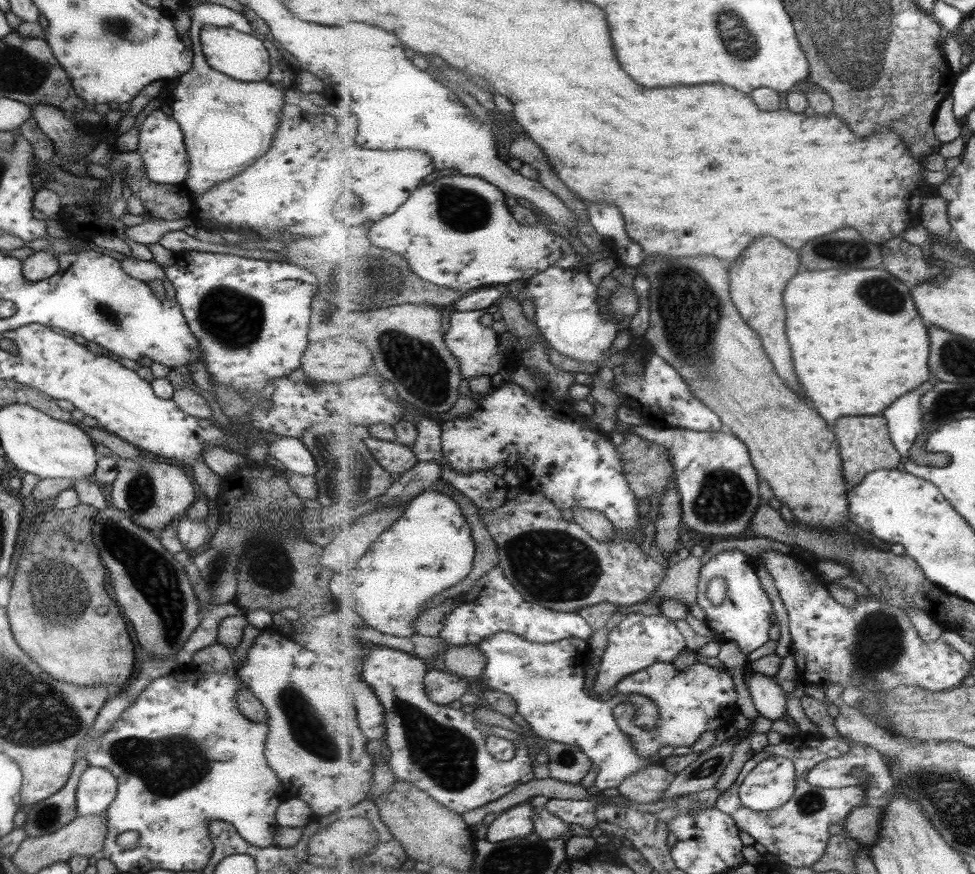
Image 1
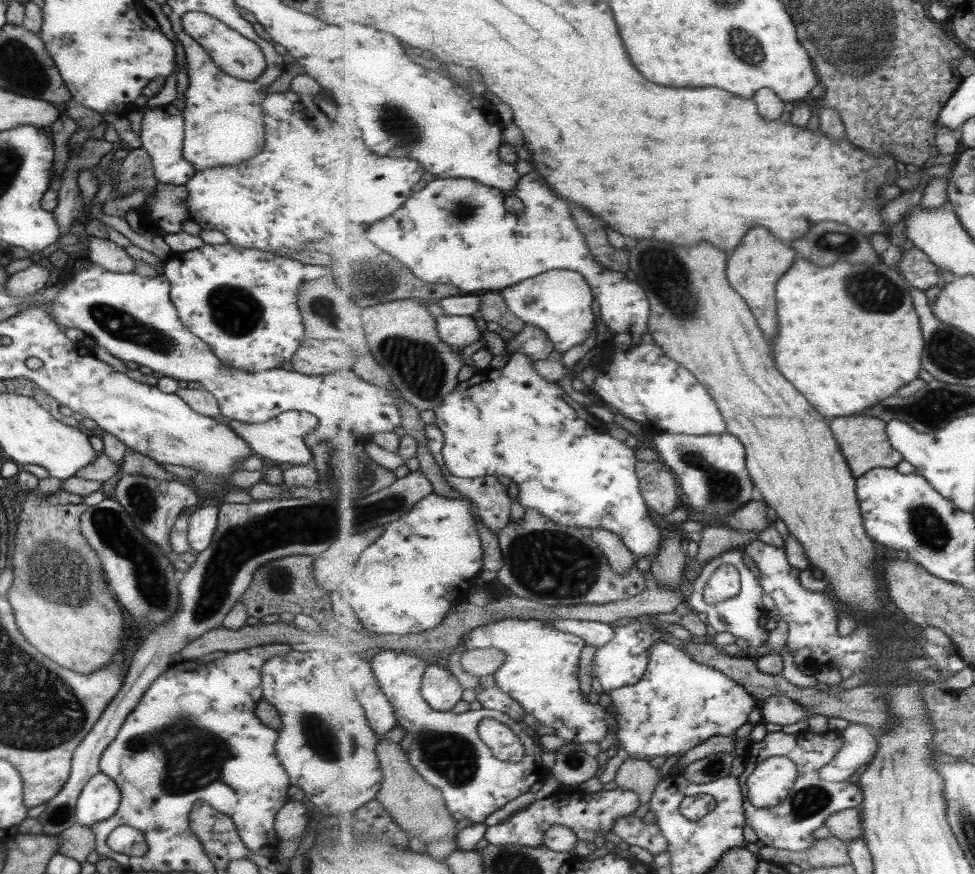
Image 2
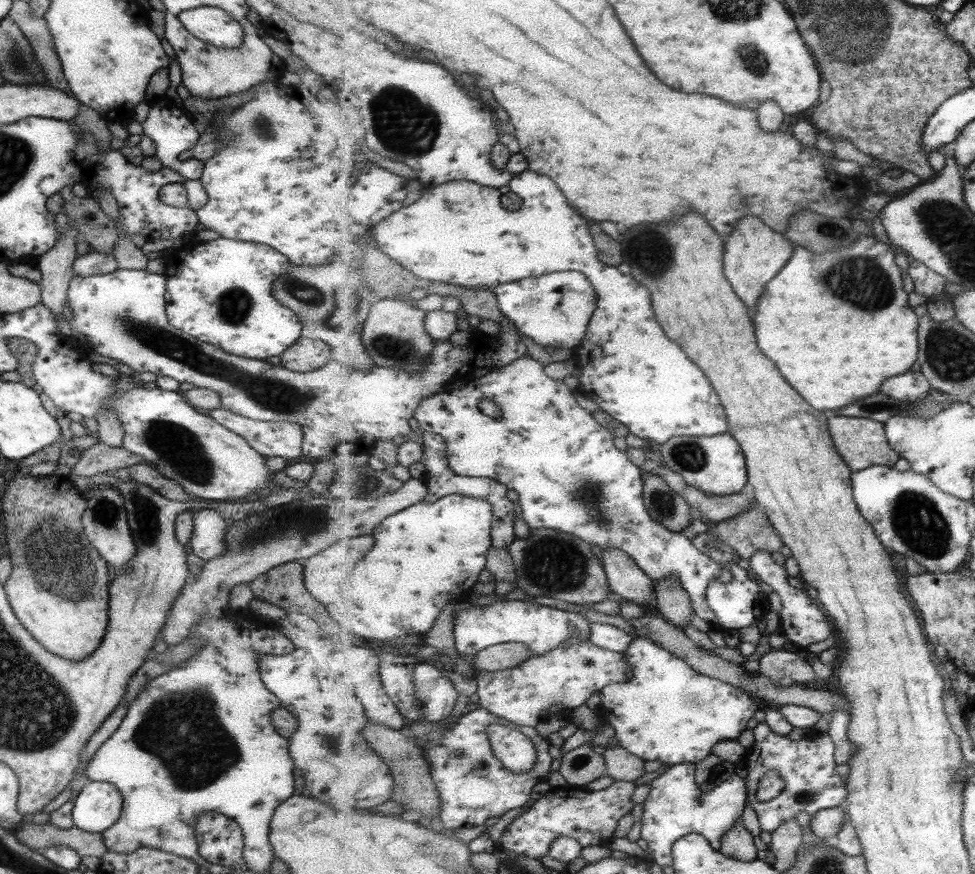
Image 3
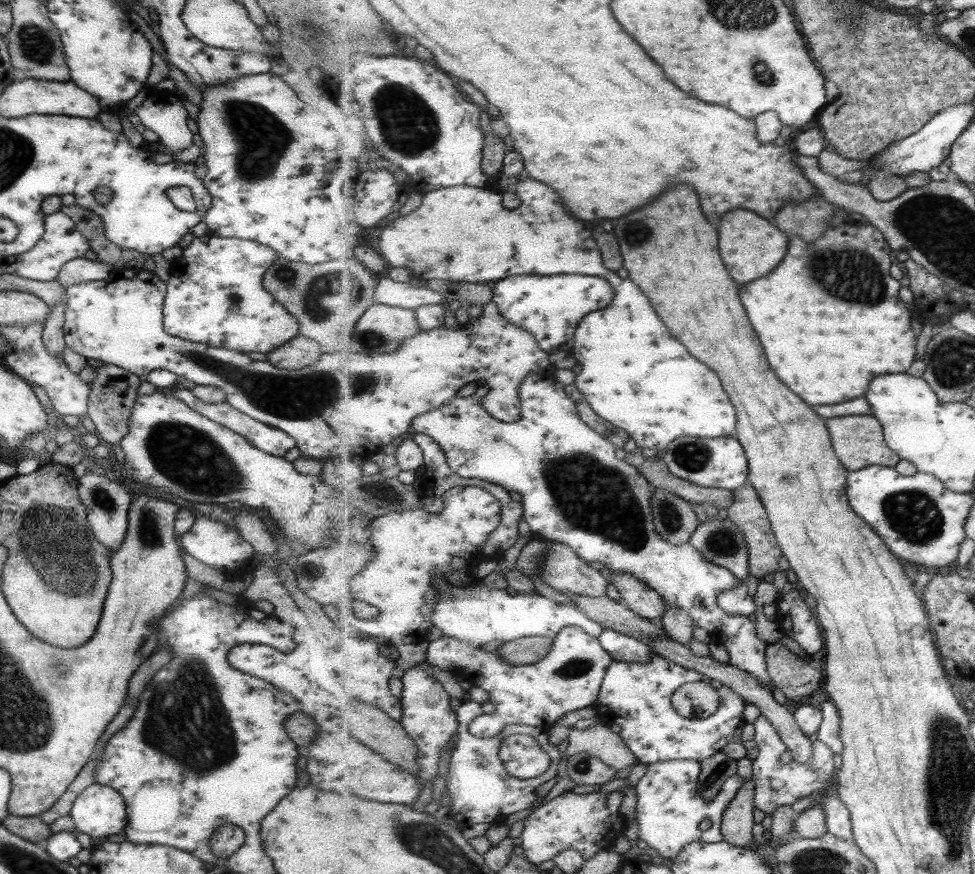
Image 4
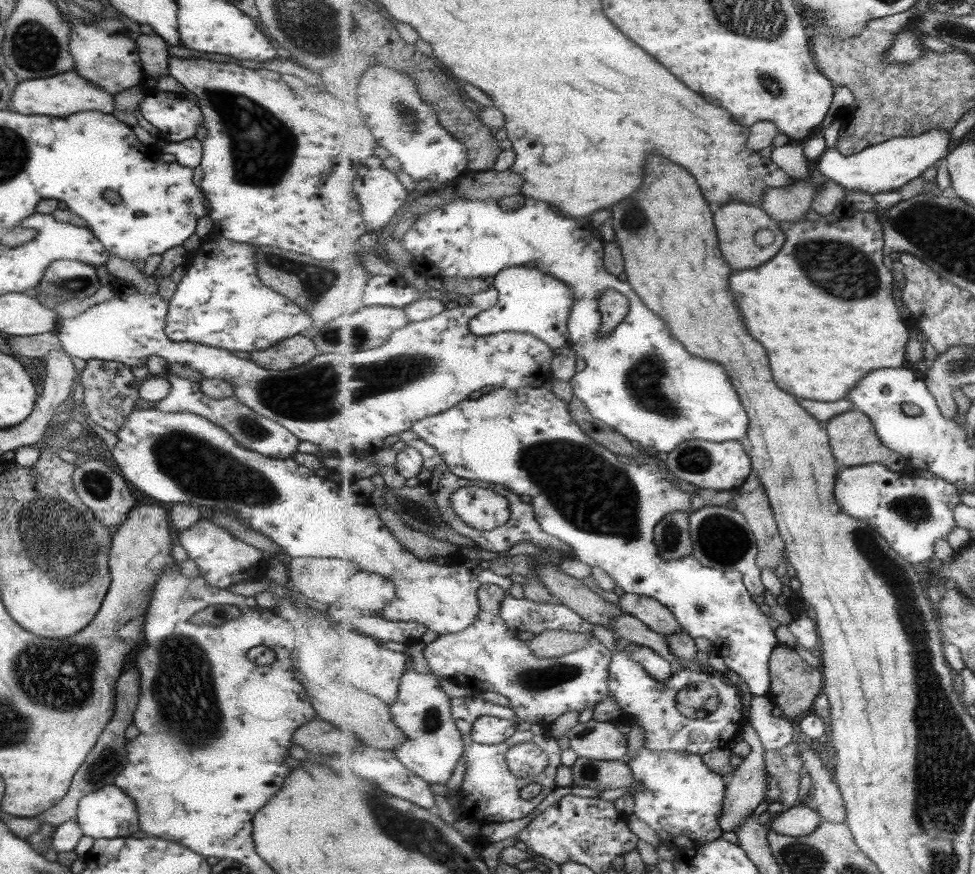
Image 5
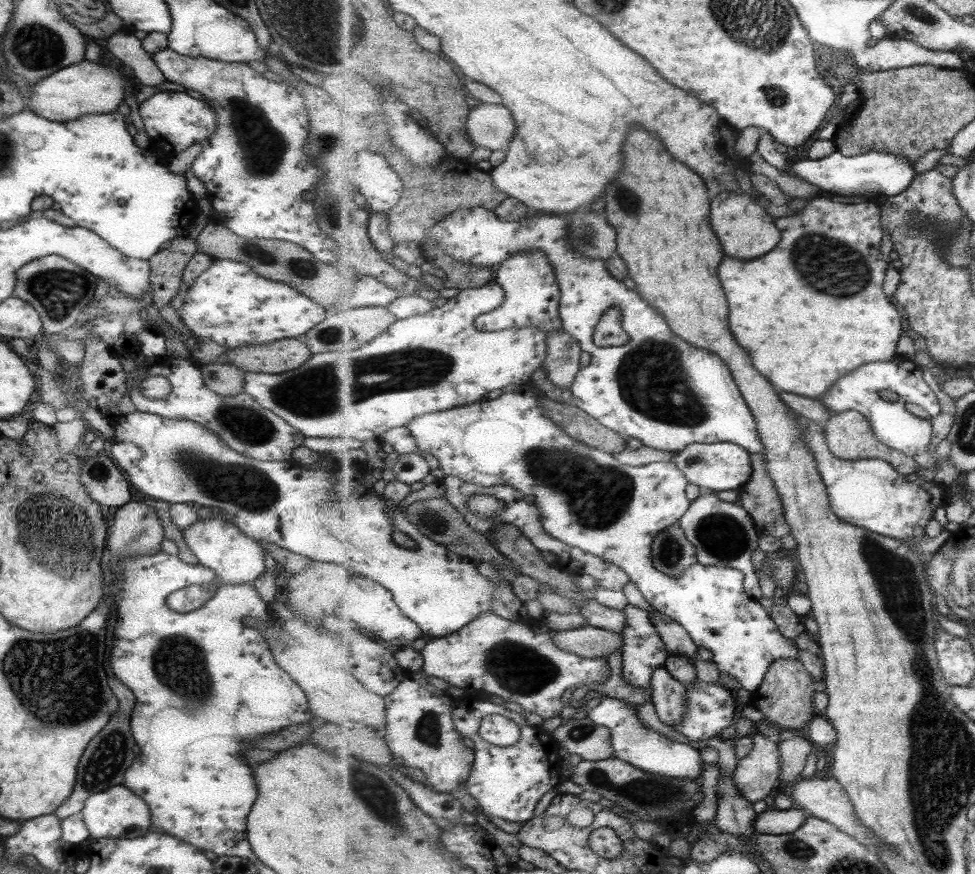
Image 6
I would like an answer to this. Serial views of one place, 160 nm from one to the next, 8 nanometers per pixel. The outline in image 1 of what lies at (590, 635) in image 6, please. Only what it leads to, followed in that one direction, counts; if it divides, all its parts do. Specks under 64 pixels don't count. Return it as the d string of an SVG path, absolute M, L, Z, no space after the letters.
M446 646L443 647L444 662L451 673L461 677L479 676L486 672L488 658L477 646Z

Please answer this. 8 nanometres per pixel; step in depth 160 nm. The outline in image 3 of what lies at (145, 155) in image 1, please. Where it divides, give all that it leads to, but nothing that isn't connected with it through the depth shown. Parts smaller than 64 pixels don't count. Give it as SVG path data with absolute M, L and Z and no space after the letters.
M156 99L150 102L147 117L141 126L142 134L154 142L156 151L153 157L161 162L163 168L171 168L173 172L183 175L183 178L198 180L203 171L203 163L193 157L181 160L178 157L182 152L191 150L196 145L199 134L192 121L193 118L178 103L169 99L165 99L165 102Z

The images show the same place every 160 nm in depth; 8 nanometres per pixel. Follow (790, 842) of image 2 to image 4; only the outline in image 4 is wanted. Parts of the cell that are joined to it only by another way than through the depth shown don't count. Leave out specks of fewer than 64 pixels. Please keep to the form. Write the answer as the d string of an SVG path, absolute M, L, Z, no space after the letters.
M760 714L754 721L756 728L756 735L754 740L758 745L759 754L752 763L752 776L755 781L755 804L756 808L762 811L765 814L773 815L774 812L780 806L787 806L795 804L797 800L801 798L809 798L811 796L814 799L813 805L817 805L819 801L827 794L831 793L831 790L835 789L837 785L837 754L834 750L822 740L814 741L812 746L812 760L810 762L788 762L787 764L781 764L781 757L784 752L787 752L787 745L783 742L782 736L779 734L779 731L773 726L773 723L763 714Z

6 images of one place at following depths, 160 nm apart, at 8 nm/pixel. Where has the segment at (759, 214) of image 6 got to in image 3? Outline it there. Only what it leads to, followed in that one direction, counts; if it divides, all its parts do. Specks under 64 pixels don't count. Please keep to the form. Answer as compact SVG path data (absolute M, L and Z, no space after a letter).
M755 216L741 218L727 240L727 278L735 286L735 292L747 306L757 306L759 298L765 292L767 284L780 273L782 268L791 260L795 245L785 234L773 230L766 222L761 222Z

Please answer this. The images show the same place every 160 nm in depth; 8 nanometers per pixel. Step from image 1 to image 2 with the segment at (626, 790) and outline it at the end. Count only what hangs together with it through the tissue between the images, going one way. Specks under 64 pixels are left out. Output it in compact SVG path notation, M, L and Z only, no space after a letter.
M630 757L619 767L616 784L639 795L639 802L647 804L652 799L658 784L665 779L659 777L659 770L651 762Z

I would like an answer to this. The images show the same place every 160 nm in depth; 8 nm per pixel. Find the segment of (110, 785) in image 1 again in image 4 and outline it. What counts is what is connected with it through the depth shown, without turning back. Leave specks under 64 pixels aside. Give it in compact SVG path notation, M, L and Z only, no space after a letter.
M97 783L83 789L72 802L68 815L75 828L94 841L119 836L127 822L122 796Z

